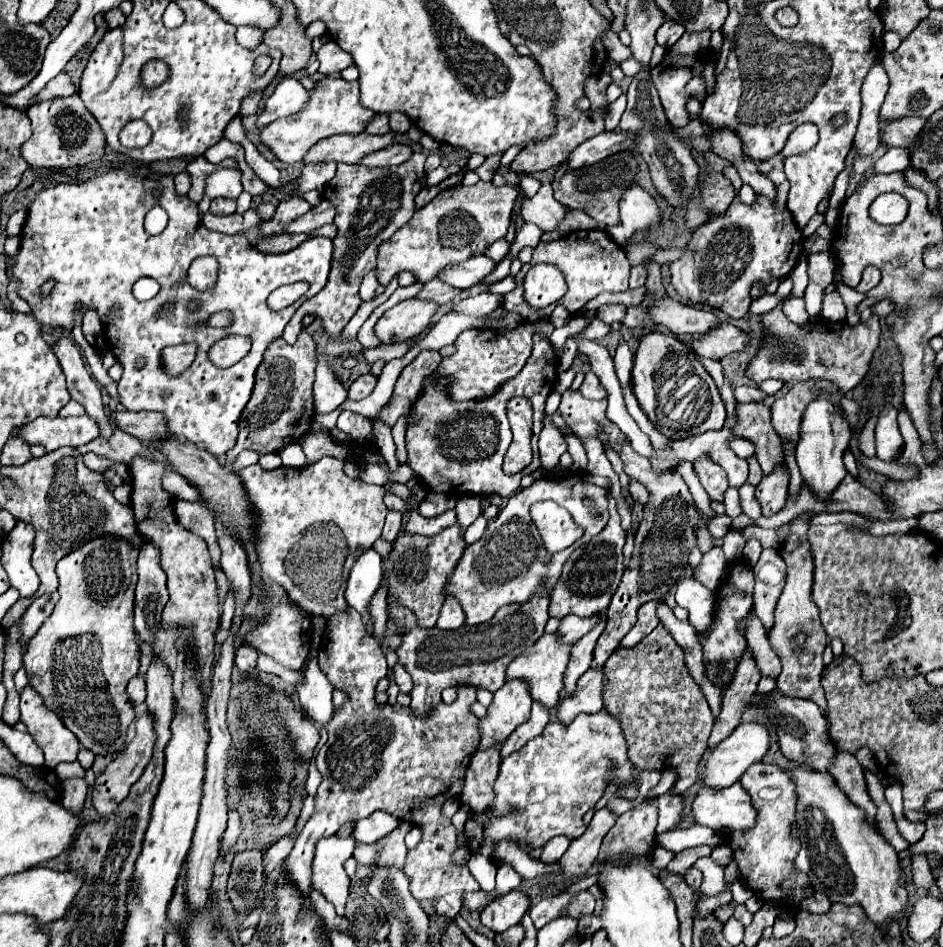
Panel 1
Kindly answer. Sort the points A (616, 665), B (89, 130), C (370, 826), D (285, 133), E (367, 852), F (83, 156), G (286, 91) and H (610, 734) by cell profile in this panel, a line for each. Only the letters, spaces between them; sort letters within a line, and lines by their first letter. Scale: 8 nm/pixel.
A
B F
C
D
E
G
H

